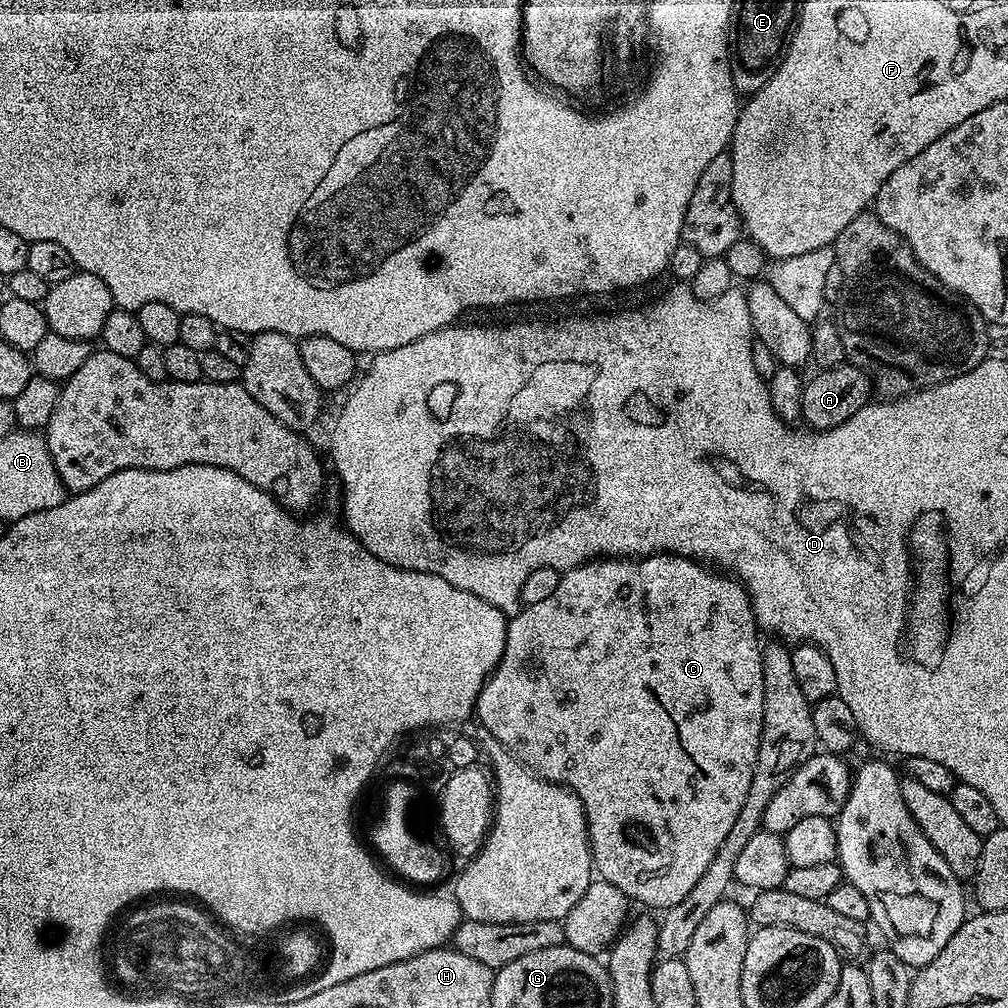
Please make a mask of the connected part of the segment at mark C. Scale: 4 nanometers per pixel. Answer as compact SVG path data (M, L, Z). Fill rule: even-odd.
M675 554L589 560L587 564L567 569L561 575L554 594L525 603L509 619L504 653L478 694L474 716L480 719L479 727L490 730L490 734L494 734L494 738L506 746L511 756L516 756L543 780L564 785L580 799L588 823L588 845L592 851L595 875L610 882L610 886L618 886L629 901L636 903L637 900L648 908L665 910L682 902L682 898L697 885L698 878L706 874L707 866L718 854L726 834L733 829L749 793L764 713L764 654L759 635L752 600L743 584L707 563ZM635 824L652 835L649 844L639 844L628 837L628 828Z

